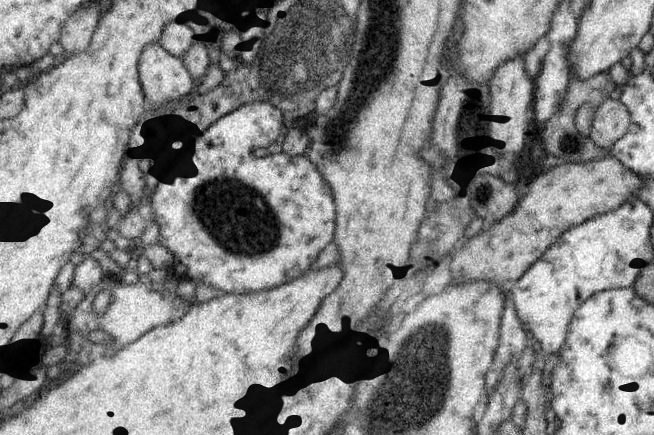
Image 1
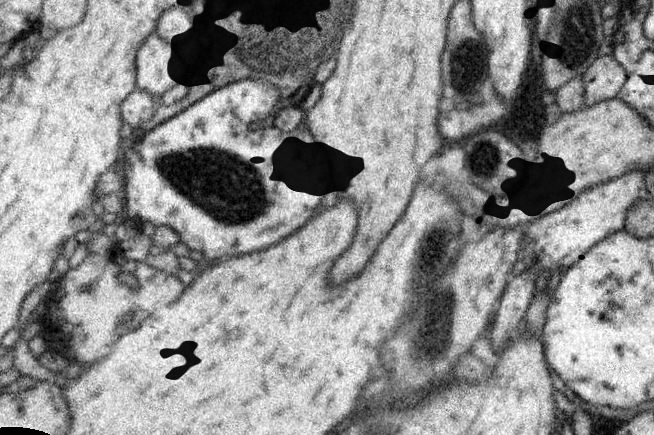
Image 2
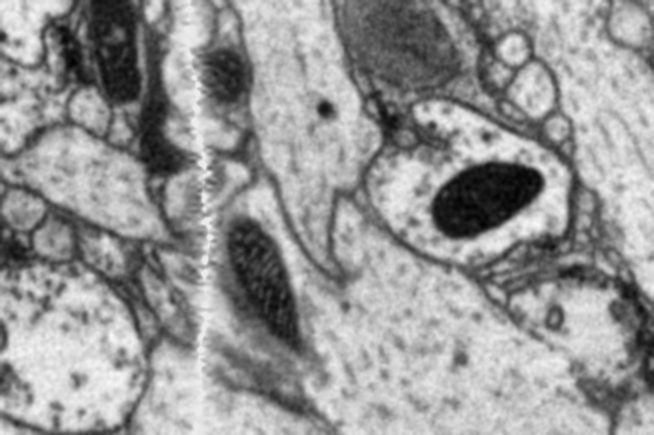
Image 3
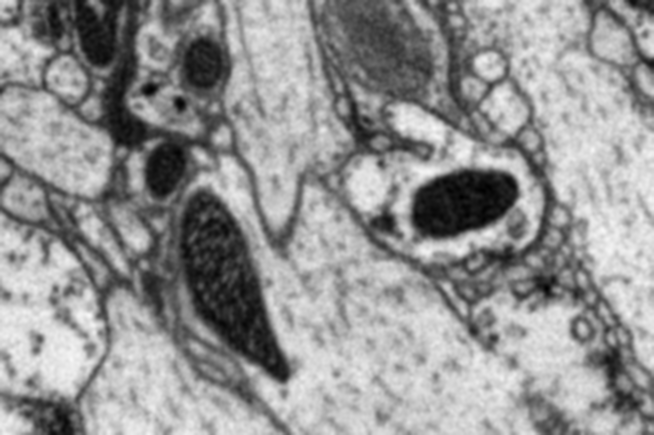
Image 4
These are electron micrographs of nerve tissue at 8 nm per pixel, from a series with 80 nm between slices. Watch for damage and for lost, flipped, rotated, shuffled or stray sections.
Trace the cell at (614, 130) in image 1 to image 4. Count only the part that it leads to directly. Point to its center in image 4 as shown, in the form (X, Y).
(65, 76)

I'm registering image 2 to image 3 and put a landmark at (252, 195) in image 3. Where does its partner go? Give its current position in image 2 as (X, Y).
(439, 181)

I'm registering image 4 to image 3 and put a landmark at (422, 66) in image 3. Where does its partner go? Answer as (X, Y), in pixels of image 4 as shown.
(399, 70)

